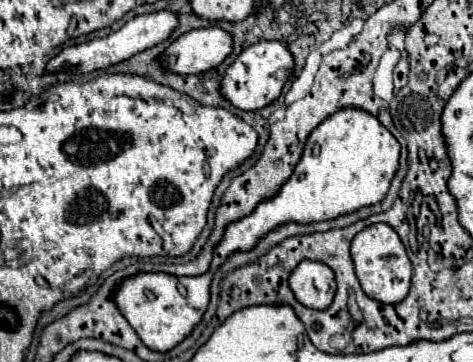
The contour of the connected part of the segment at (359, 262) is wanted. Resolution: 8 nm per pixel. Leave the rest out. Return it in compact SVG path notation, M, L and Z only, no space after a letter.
M376 223L360 231L352 241L352 261L356 277L370 299L376 299L384 305L394 305L406 299L410 289L412 265L406 255L406 247L402 245L398 233L390 225Z

